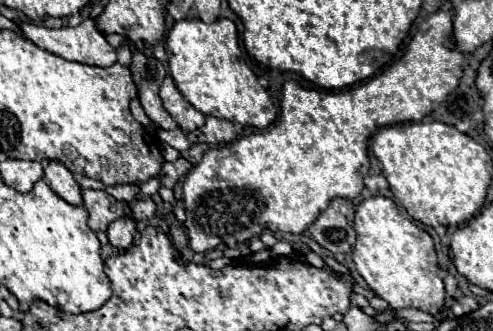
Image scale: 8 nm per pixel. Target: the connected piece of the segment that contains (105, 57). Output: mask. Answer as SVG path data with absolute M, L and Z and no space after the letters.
M91 16L88 17L88 21L84 21L78 27L62 27L62 29L48 29L48 27L34 25L28 21L16 21L16 25L20 27L20 31L26 39L30 39L38 47L42 47L54 55L60 55L68 61L78 61L78 63L98 65L98 67L108 67L108 65L116 63L116 49L104 39L102 33L98 33L94 29L94 21Z

